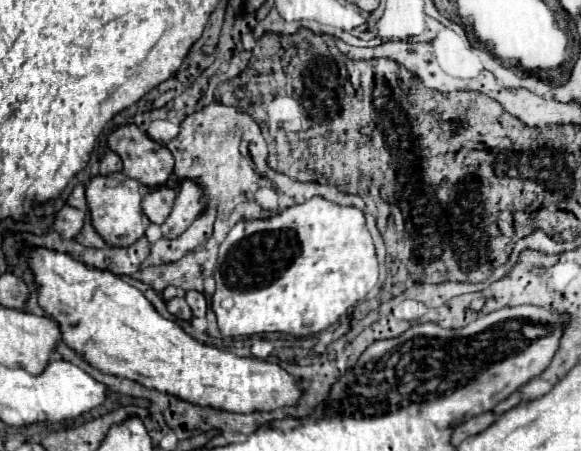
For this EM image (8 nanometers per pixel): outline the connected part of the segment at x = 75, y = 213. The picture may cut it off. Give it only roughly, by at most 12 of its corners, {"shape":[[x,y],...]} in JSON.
{"shape":[[62,206],[52,228],[62,238],[74,238],[84,222],[84,212]]}

